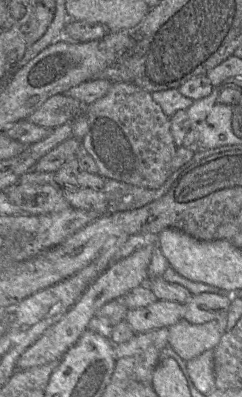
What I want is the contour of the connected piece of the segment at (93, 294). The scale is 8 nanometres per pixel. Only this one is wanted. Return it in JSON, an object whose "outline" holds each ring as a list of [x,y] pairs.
{"outline":[[[145,246],[128,257],[113,262],[87,287],[69,311],[19,356],[16,362],[16,370],[25,370],[51,361],[61,360],[68,349],[77,342],[81,334],[87,329],[89,321],[99,308],[109,301],[119,298],[131,289],[145,284],[149,279],[148,267],[155,247],[157,246]]]}

